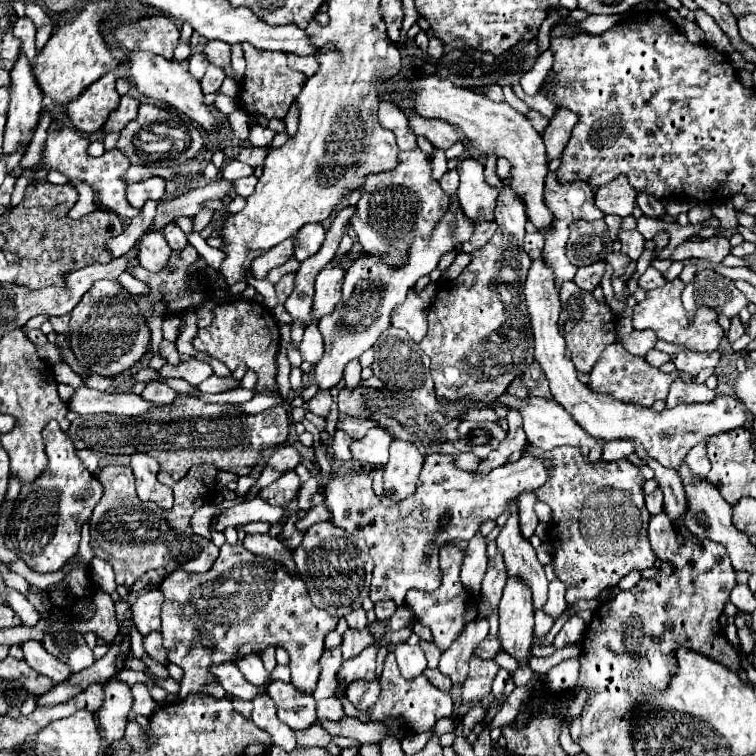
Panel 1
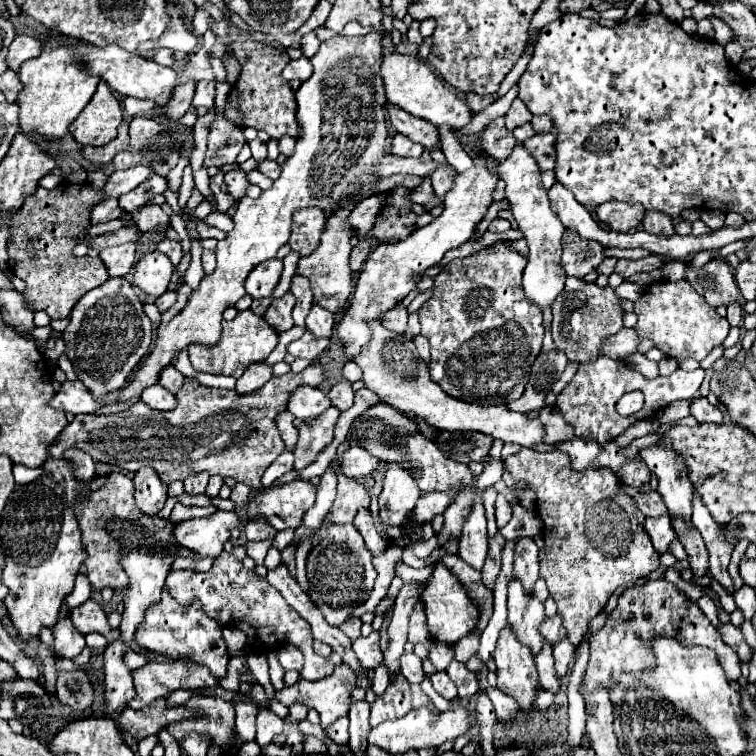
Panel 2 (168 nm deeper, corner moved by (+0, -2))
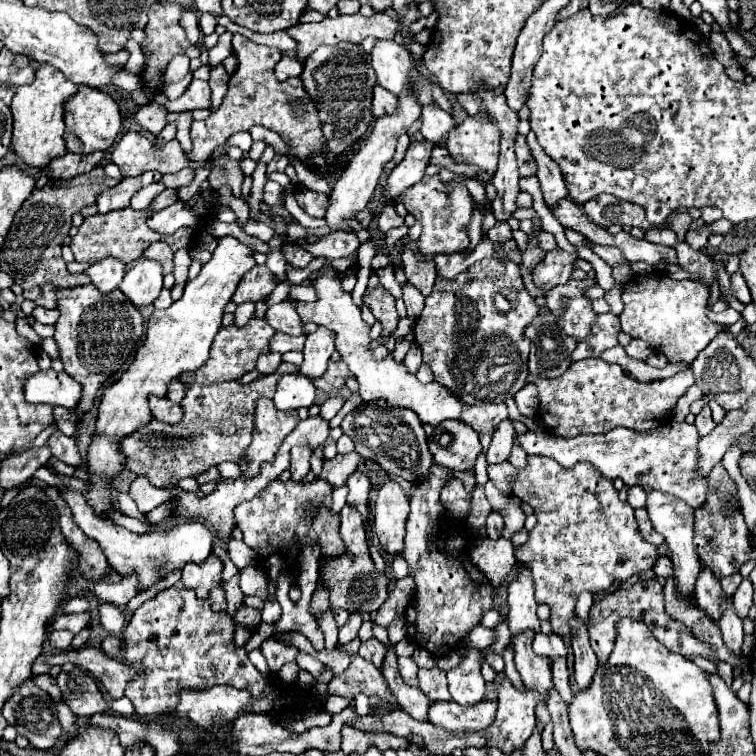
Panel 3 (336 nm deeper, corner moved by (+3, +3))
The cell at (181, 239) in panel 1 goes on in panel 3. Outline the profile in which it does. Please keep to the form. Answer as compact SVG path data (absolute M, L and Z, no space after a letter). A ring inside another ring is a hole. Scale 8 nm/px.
M154 242L154 244L150 244L150 246L144 250L144 258L160 262L162 268L164 268L164 274L170 274L170 272L172 272L174 252L168 248L168 244L164 244L164 242Z

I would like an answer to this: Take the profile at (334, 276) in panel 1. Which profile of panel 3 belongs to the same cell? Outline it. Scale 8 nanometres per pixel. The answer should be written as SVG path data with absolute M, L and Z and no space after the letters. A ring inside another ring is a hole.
M318 328L314 334L308 334L300 374L310 380L320 378L328 368L328 360L332 352L334 352L334 332L332 330ZM306 356L308 356L308 364L306 364Z

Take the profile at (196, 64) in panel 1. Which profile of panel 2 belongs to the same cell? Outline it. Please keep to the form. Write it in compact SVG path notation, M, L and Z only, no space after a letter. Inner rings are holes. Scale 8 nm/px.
M187 81L187 83L179 85L175 89L175 97L171 99L171 109L165 109L167 115L171 119L181 119L193 101L193 93L195 93L195 81Z

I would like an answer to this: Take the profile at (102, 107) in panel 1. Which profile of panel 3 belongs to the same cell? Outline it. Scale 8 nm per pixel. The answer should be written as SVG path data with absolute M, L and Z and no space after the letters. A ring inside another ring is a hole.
M78 86L78 92L66 100L64 122L68 128L64 134L66 150L72 154L92 154L98 150L106 152L116 142L120 126L122 126L118 104L102 90L88 88L88 86Z

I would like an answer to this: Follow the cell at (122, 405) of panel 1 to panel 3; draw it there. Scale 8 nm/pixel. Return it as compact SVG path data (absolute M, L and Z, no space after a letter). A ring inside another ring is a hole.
M52 368L38 370L24 382L24 394L32 404L74 408L80 400L80 392L82 388L72 380L72 376L66 372L54 372Z

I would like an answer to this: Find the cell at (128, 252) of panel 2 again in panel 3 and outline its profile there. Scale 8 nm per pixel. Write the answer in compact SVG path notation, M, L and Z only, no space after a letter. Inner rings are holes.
M100 260L100 264L94 264L86 270L90 276L90 282L104 294L118 288L126 266L120 264L120 260Z

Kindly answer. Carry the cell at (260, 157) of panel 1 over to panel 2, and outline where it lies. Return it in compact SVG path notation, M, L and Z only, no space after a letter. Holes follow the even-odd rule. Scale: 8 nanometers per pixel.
M263 159L259 161L259 167L257 167L263 175L267 175L269 179L277 179L279 177L279 163L273 161L273 159Z

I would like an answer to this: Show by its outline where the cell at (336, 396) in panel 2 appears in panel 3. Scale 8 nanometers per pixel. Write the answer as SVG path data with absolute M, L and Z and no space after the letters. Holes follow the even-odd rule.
M328 398L322 406L320 406L320 416L324 418L324 420L332 420L336 414L338 414L338 410L342 408L342 404L344 404L344 398Z

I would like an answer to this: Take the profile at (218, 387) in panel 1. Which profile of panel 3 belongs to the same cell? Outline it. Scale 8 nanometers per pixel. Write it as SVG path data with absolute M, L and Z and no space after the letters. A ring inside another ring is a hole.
M270 352L270 354L260 356L260 360L258 360L258 364L256 364L256 370L262 372L262 374L272 374L272 372L278 370L280 364L282 364L282 356Z

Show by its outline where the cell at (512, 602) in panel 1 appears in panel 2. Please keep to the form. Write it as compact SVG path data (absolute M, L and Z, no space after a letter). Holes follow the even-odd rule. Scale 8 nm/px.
M509 625L499 635L493 659L497 665L497 689L517 699L521 709L527 711L535 703L539 687L535 661L529 647L517 639Z

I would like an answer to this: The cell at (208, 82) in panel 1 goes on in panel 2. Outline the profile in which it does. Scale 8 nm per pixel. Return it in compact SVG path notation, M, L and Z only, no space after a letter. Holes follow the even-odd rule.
M199 81L197 89L195 89L193 105L211 109L213 107L213 99L215 99L215 81Z

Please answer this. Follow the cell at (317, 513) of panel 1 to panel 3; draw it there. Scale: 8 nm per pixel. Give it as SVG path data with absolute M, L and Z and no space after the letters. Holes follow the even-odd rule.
M356 470L356 474L348 476L348 488L350 488L348 502L356 504L356 508L360 508L362 516L366 518L366 514L368 514L366 512L366 498L368 498L368 492L370 492L368 476L362 470Z

